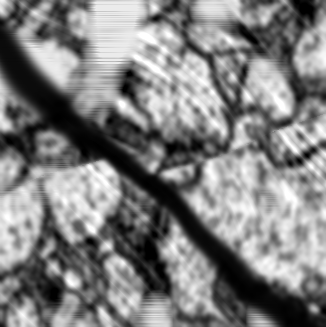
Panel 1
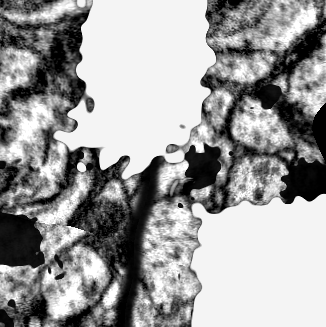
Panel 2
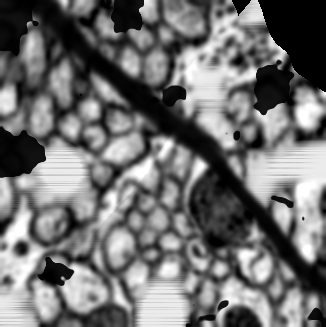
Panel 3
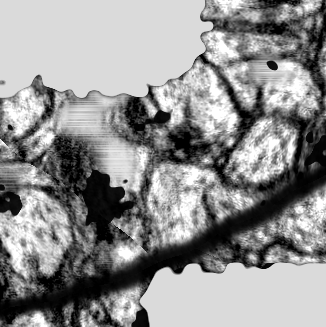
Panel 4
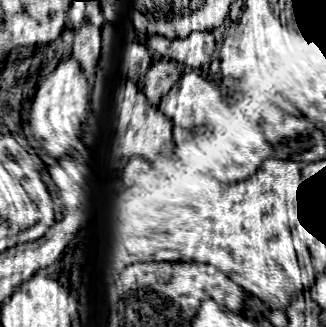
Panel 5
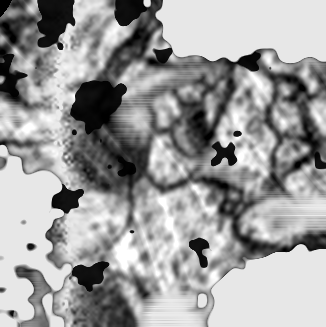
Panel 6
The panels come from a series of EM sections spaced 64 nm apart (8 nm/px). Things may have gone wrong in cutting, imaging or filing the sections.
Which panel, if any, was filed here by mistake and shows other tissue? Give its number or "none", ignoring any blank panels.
3

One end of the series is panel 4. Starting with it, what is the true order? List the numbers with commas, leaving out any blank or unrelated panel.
4, 1, 6, 2, 5

